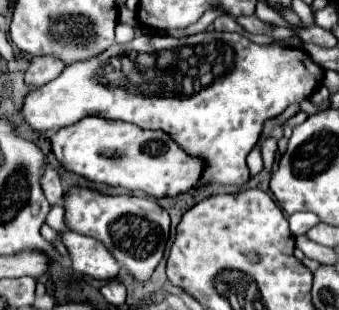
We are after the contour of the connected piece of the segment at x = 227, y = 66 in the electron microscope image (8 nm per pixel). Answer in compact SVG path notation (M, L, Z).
M209 30L187 38L139 34L127 44L109 46L103 54L97 54L87 62L73 62L65 66L55 80L31 88L23 98L19 116L35 132L71 126L91 114L131 122L145 130L163 130L165 134L171 134L187 154L203 158L201 184L239 188L249 180L245 158L255 148L263 122L279 116L289 104L299 104L309 98L321 84L321 78L323 68L299 48L259 46L241 34Z

